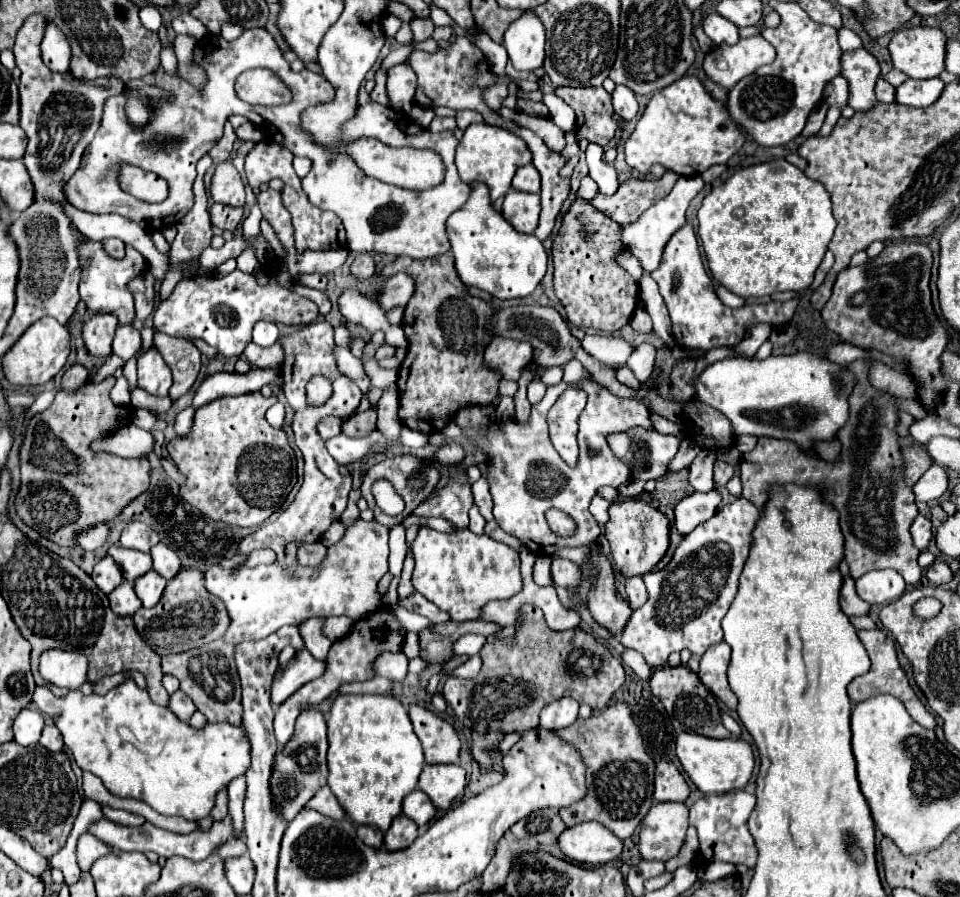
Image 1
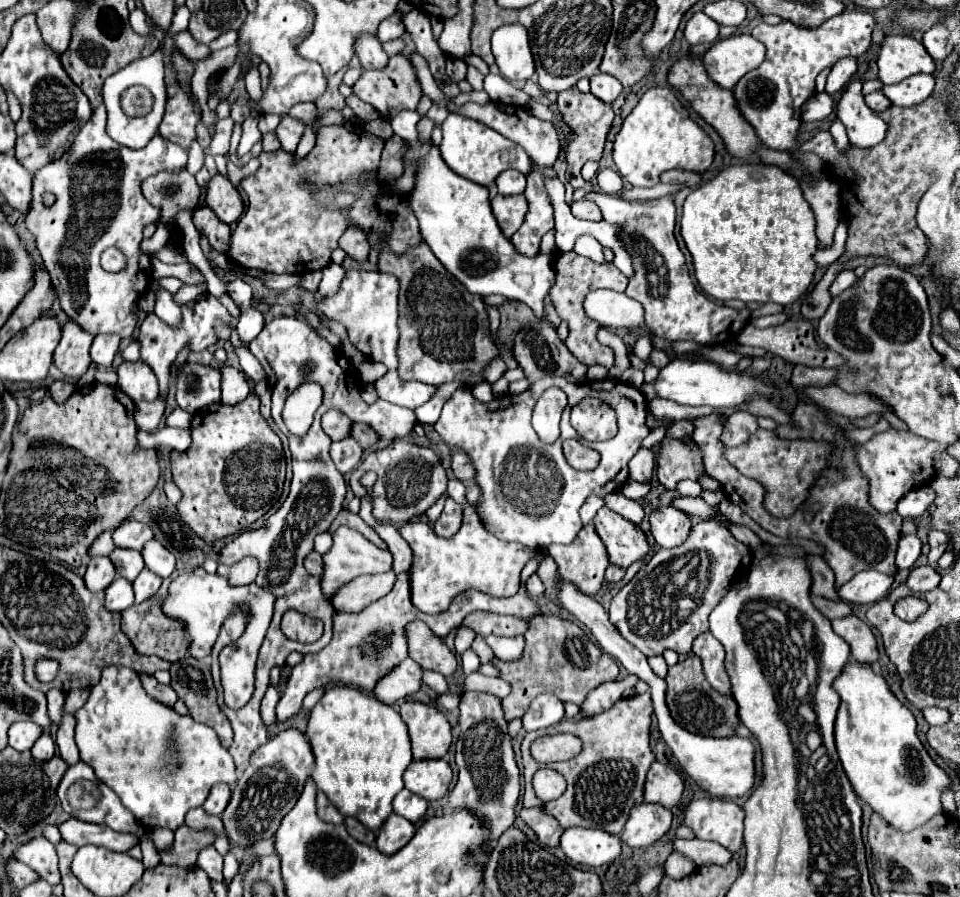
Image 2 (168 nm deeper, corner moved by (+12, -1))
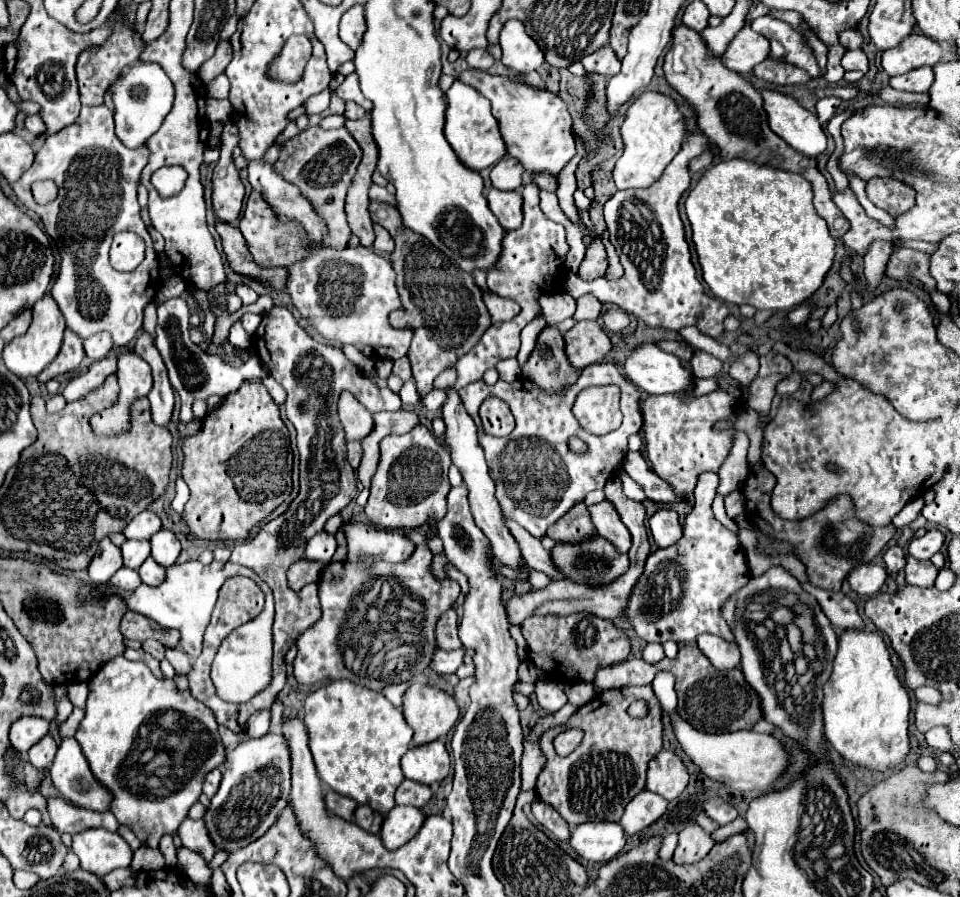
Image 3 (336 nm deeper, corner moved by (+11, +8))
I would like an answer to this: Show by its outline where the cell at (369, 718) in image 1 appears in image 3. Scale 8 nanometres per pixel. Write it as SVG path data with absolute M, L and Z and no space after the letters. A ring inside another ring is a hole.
M333 680L319 686L311 692L303 706L303 722L309 732L309 748L315 758L315 766L323 784L341 796L353 798L357 804L367 804L379 814L387 814L395 806L395 790L403 780L403 772L399 766L401 756L411 748L413 730L405 722L405 716L399 708L391 706L381 692L359 686L351 680Z

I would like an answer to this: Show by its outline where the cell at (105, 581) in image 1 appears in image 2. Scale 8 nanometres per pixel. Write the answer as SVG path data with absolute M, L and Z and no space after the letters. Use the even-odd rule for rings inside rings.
M90 557L88 569L84 575L86 587L90 591L104 591L116 579L114 563L108 557Z

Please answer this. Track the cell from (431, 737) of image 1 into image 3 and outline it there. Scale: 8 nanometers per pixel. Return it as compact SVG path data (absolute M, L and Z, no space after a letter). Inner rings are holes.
M411 684L403 696L403 714L407 724L415 730L413 746L421 746L447 736L457 724L459 708L443 690L425 684Z

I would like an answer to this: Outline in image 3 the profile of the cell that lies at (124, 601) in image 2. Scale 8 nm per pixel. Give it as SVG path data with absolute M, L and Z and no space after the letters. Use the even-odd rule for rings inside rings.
M119 568L115 572L115 576L111 578L111 584L121 590L121 592L133 592L141 586L141 578L137 574L137 570L131 570L131 568Z

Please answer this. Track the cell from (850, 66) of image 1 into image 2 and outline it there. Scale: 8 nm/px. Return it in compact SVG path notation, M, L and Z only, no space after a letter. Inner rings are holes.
M852 81L838 103L838 119L844 123L848 139L852 145L860 149L870 149L886 137L888 125L874 113L866 103L864 97L860 95L862 83Z

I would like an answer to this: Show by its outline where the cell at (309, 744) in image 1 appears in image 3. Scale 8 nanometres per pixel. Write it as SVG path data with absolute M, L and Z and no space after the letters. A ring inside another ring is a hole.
M269 732L261 738L247 738L227 754L223 768L219 792L211 800L203 820L213 842L223 850L233 852L261 838L289 804L291 752L287 738L283 738L281 732Z

